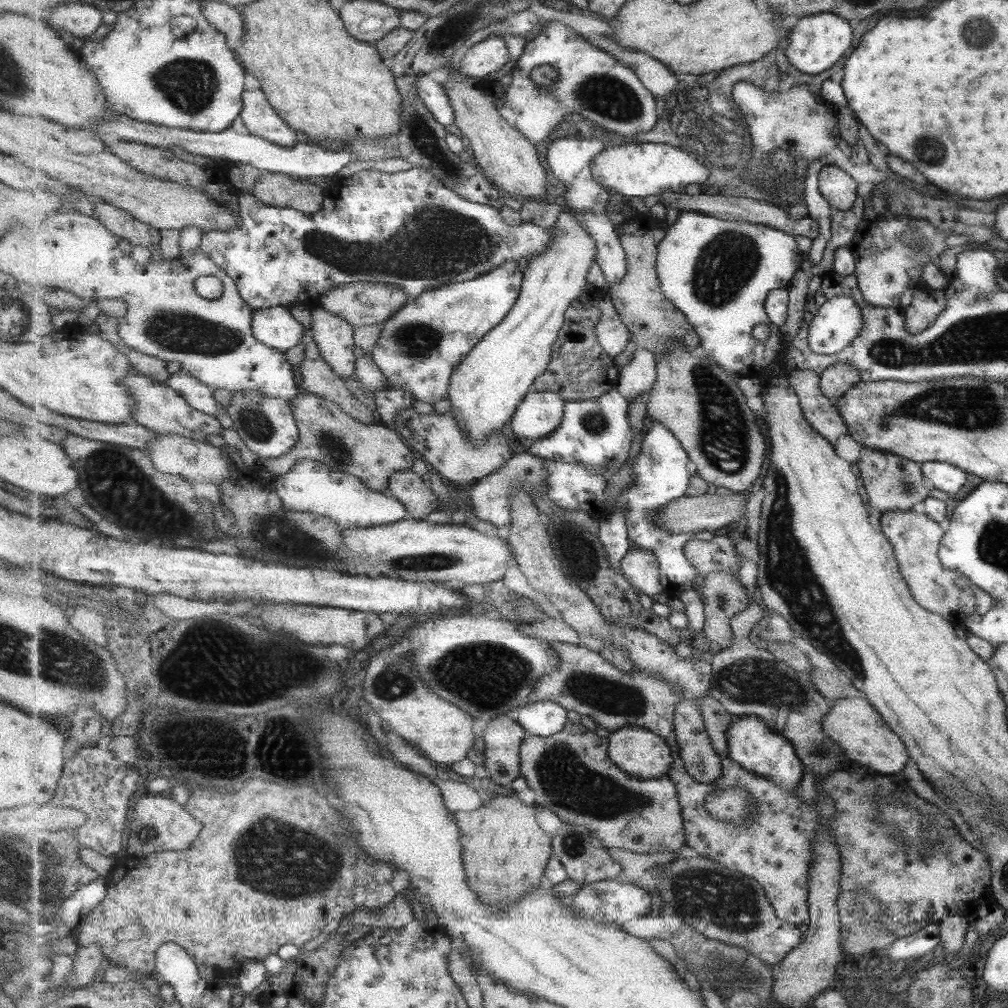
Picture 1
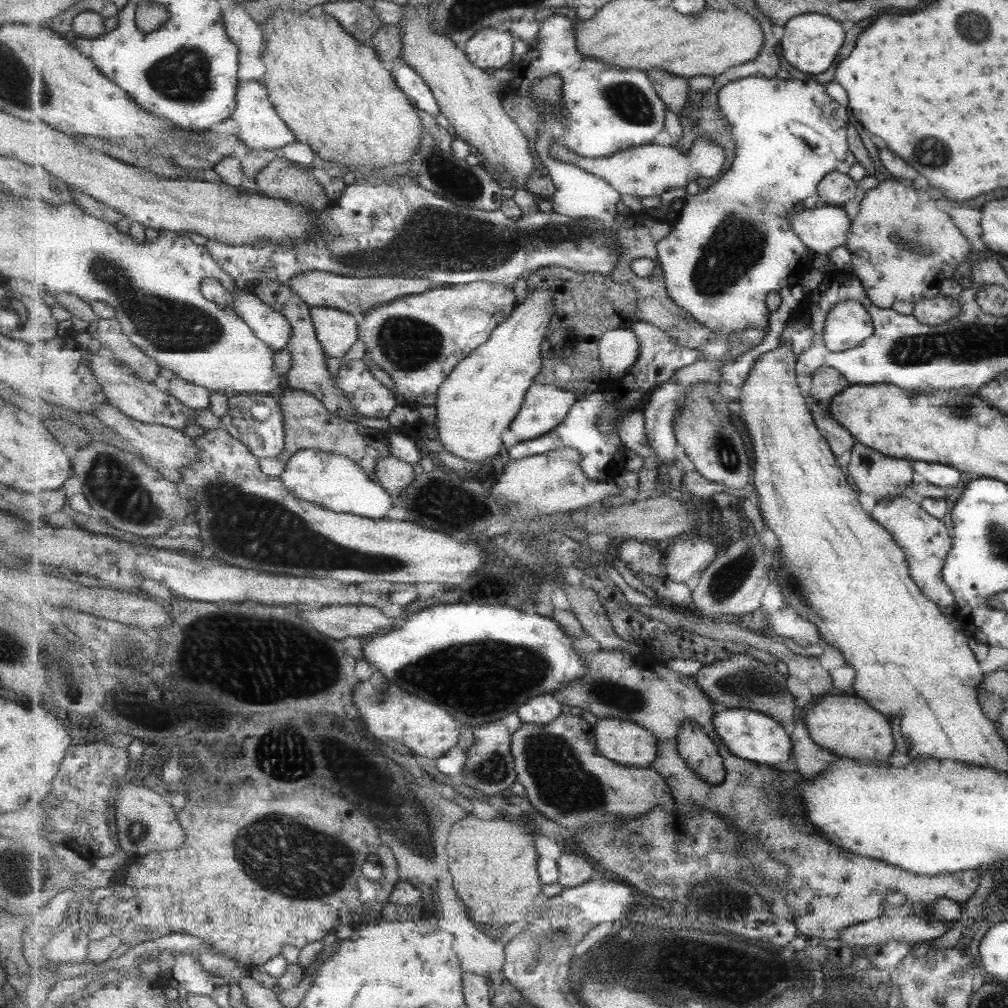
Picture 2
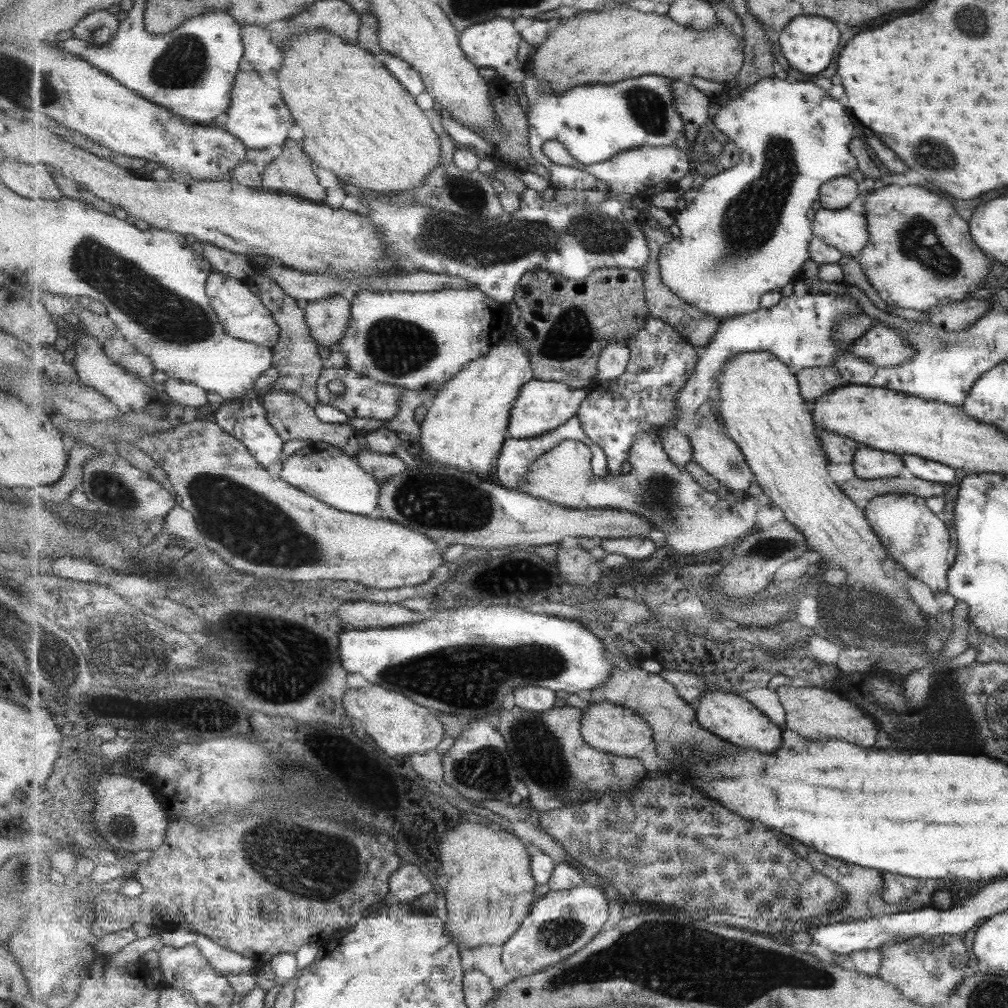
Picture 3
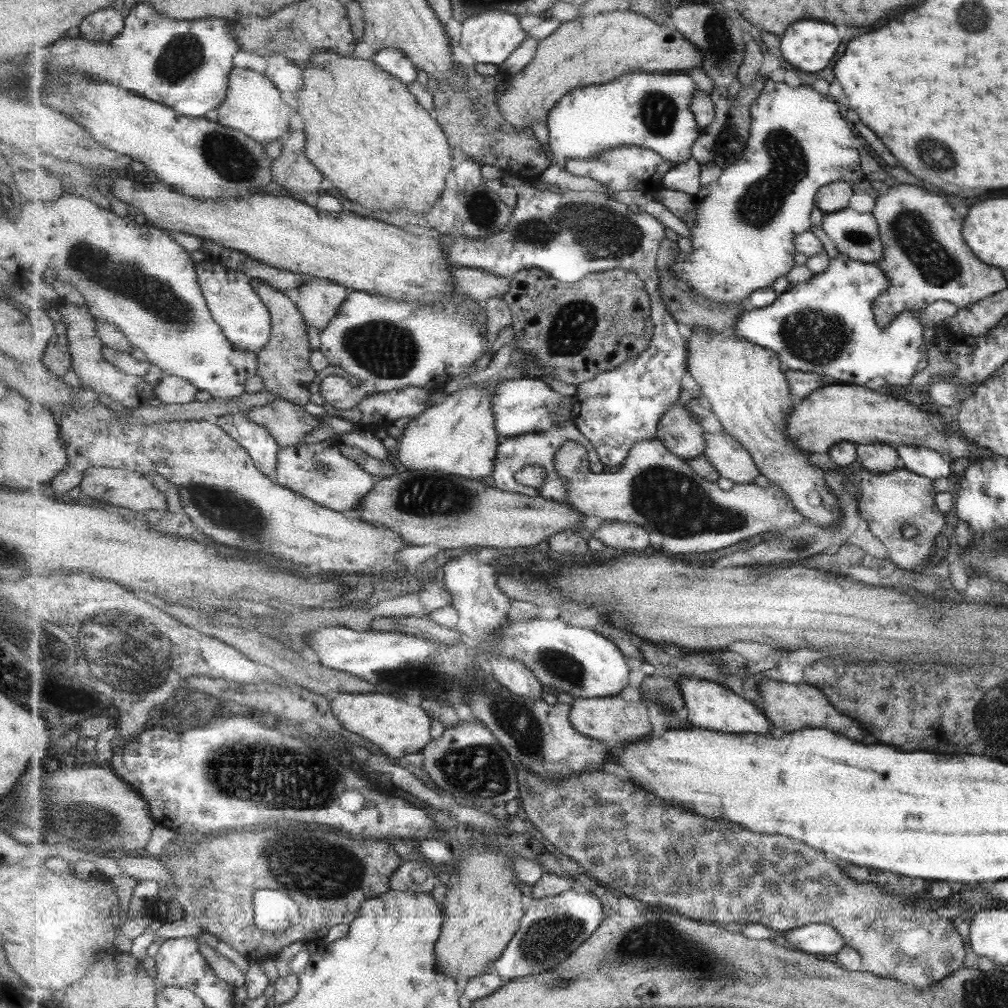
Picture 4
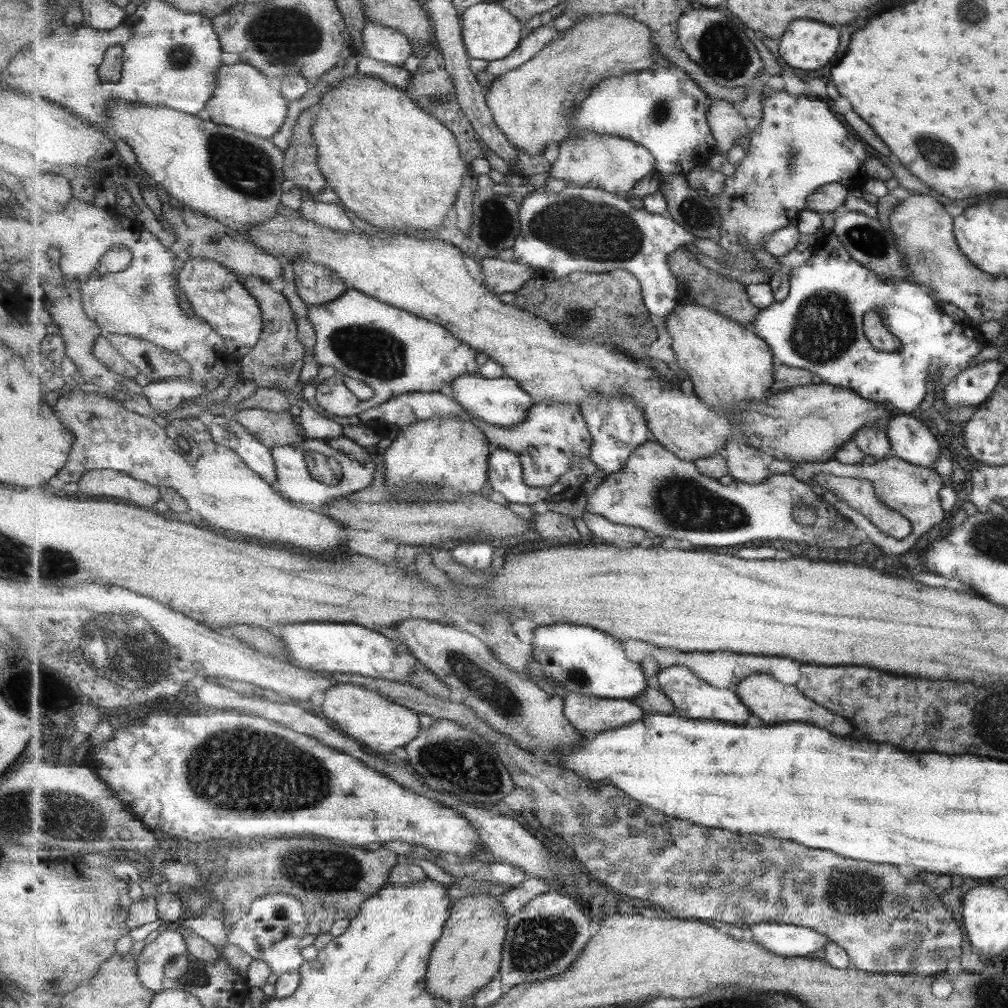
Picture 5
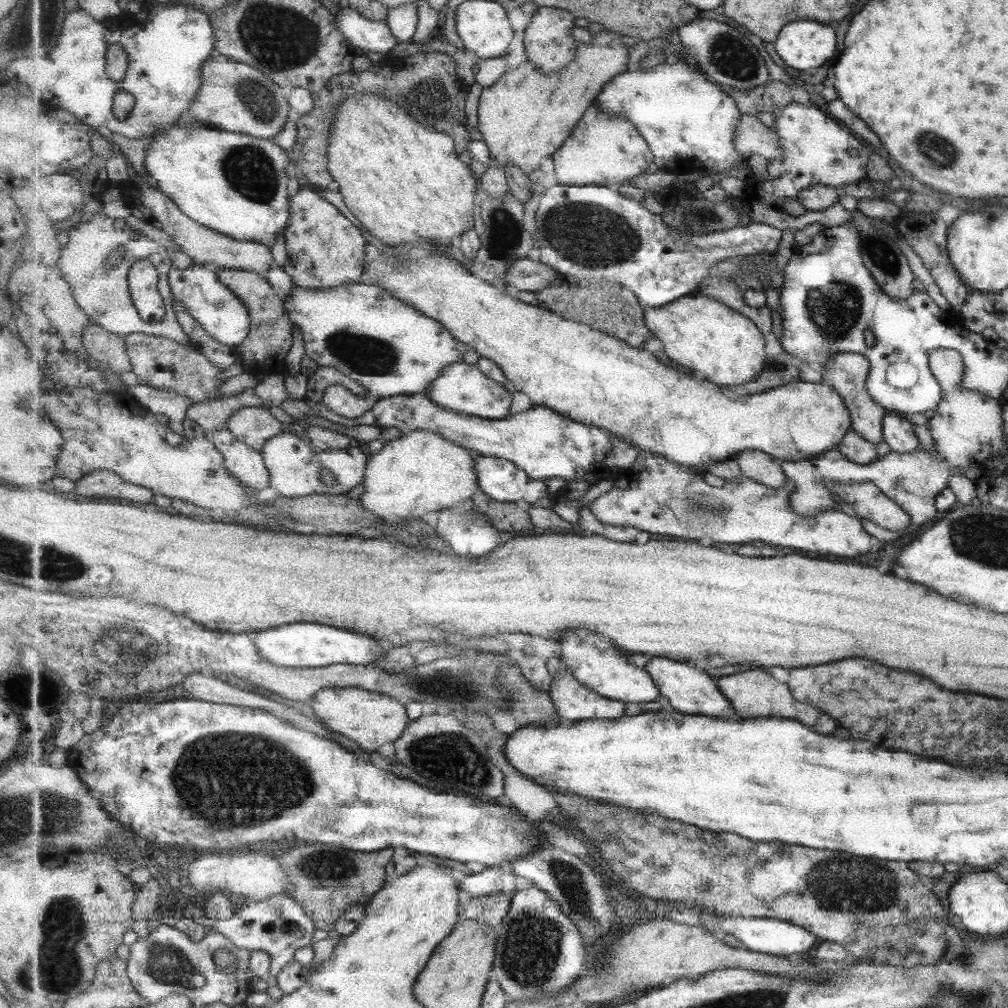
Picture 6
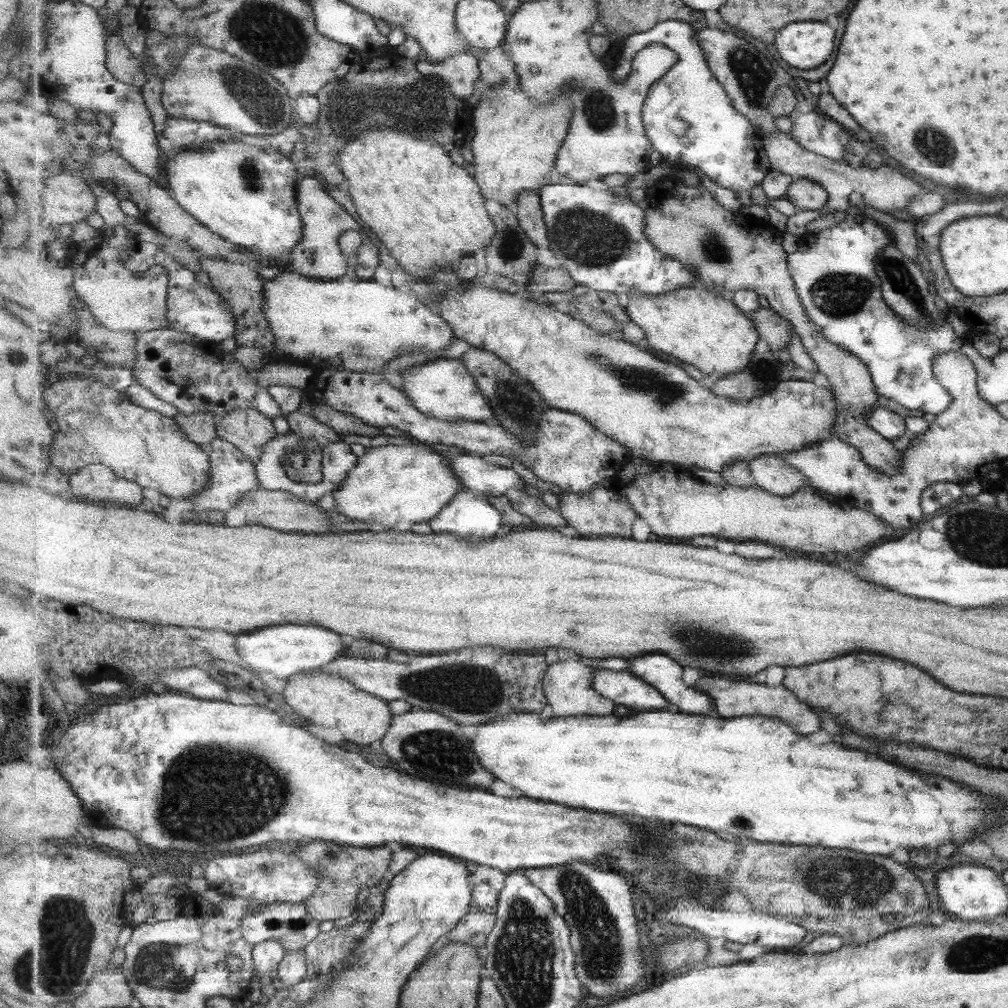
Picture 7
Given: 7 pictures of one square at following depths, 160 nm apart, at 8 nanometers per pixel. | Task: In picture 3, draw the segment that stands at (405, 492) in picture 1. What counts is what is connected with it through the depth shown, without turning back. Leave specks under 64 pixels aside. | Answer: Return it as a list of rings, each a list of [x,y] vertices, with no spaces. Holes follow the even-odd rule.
[[[369,449],[362,450],[353,457],[358,461],[359,466],[362,466],[369,474],[373,474],[381,483],[409,468],[396,455],[379,454]]]

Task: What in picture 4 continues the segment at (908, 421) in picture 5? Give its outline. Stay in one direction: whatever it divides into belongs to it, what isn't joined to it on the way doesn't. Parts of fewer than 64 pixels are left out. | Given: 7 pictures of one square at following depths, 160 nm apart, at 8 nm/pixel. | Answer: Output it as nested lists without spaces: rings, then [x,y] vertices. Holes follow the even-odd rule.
[[[901,444],[894,448],[898,453],[900,466],[909,472],[934,481],[950,476],[950,460],[935,449],[921,445]]]

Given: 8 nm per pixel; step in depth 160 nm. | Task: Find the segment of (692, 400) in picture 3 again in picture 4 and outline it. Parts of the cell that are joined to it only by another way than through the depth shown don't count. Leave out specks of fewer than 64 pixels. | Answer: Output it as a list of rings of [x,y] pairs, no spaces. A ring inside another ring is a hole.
[[[838,253],[831,259],[830,265],[826,271],[819,274],[813,274],[810,279],[793,286],[788,291],[783,292],[779,298],[777,298],[775,304],[767,306],[763,309],[752,309],[748,307],[748,310],[742,314],[739,319],[736,328],[733,328],[729,333],[743,337],[748,341],[763,346],[763,348],[774,350],[779,354],[779,360],[782,362],[782,369],[786,372],[788,370],[807,371],[817,374],[822,374],[830,382],[841,383],[842,385],[861,385],[867,387],[869,390],[886,391],[889,386],[899,386],[899,388],[905,388],[907,384],[910,384],[911,378],[920,370],[925,368],[927,364],[926,349],[923,344],[923,324],[919,322],[917,310],[907,310],[899,313],[885,328],[879,327],[875,321],[873,313],[873,299],[884,290],[890,287],[890,279],[883,274],[882,270],[879,270],[874,264],[859,262],[858,260],[851,260],[843,254]]]

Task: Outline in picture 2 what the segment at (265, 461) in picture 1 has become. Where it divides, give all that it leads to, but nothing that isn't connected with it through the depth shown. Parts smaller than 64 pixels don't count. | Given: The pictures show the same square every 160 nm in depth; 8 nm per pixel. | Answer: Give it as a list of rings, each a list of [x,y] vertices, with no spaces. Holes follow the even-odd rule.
[[[285,387],[278,393],[278,396],[283,409],[283,418],[286,421],[286,449],[276,458],[284,465],[283,471],[277,476],[281,480],[287,470],[287,464],[300,450],[317,449],[348,456],[351,460],[358,462],[359,466],[362,466],[363,470],[373,478],[376,478],[375,470],[378,458],[392,455],[389,450],[389,432],[387,430],[369,428],[341,418],[327,410],[327,407],[323,406],[322,399],[301,389]]]

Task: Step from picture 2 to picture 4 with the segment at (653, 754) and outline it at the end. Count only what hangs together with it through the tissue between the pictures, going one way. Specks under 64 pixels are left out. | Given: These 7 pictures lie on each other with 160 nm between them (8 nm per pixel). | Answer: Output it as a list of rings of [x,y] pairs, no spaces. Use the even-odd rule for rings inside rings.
[[[619,696],[605,698],[578,698],[571,702],[570,719],[574,727],[595,740],[599,740],[611,747],[614,744],[625,744],[640,741],[653,732],[649,722],[649,706],[640,701],[627,701]]]

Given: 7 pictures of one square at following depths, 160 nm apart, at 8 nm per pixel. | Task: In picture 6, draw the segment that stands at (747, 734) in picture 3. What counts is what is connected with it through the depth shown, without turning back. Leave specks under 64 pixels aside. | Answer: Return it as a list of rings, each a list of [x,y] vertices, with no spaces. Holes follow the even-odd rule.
[[[652,656],[644,669],[658,683],[662,696],[667,698],[677,711],[690,715],[733,717],[734,710],[730,699],[719,690],[716,680],[701,670],[696,663],[684,663],[664,656]]]

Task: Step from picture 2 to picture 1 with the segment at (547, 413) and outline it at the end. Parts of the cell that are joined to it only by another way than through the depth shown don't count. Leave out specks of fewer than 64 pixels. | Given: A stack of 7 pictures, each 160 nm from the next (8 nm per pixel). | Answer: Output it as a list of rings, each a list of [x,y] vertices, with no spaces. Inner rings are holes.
[[[530,392],[524,399],[509,428],[525,438],[549,437],[562,425],[566,399],[555,392]]]

